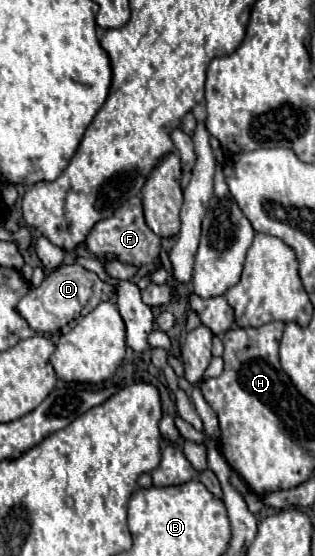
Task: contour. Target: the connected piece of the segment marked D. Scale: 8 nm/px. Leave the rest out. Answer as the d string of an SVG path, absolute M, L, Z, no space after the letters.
M59 265L51 271L39 287L31 287L29 293L17 303L17 313L27 321L27 325L39 335L55 333L63 329L69 321L85 317L91 309L95 309L101 301L109 301L115 297L115 289L103 283L95 273L83 269L81 265Z

